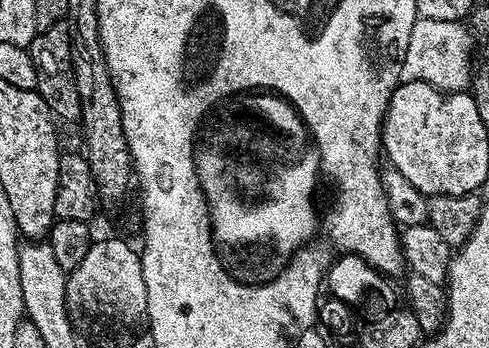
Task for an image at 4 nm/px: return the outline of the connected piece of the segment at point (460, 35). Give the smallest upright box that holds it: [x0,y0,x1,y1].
[400,17,473,91]

